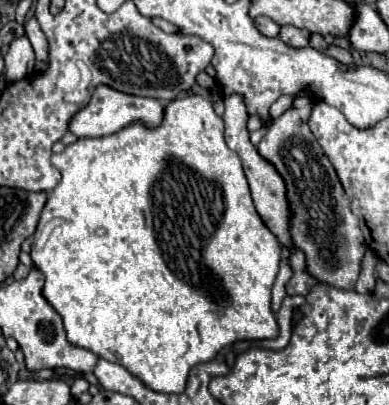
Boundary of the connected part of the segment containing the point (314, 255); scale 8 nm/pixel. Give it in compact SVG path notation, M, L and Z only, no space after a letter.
M295 97L295 109L289 109L273 121L257 145L257 151L285 181L291 209L289 233L293 245L305 253L307 273L331 287L353 289L361 273L367 245L359 219L349 209L349 197L343 191L329 157L323 153L311 129L307 129L307 113L311 113L311 105L311 97Z

